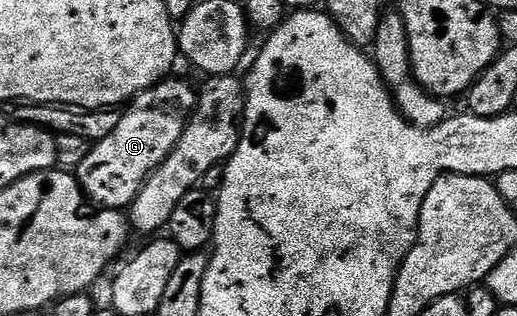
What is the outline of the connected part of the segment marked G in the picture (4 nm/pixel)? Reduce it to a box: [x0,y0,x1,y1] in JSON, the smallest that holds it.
[76,79,198,210]

